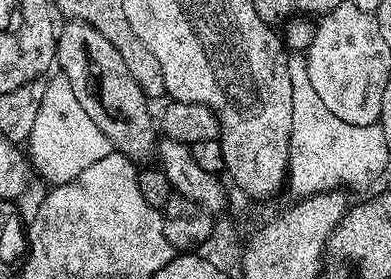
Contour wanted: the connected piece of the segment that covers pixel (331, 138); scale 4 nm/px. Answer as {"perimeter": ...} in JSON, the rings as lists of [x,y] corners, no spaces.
{"perimeter":[[[302,52],[291,53],[288,57],[288,77],[292,80],[292,132],[290,133],[290,168],[288,190],[298,194],[299,199],[312,194],[348,188],[350,180],[350,146],[354,140],[364,138],[364,126],[344,124],[340,116],[332,116],[324,108],[324,100],[316,96],[316,88],[308,80],[308,64]]]}

